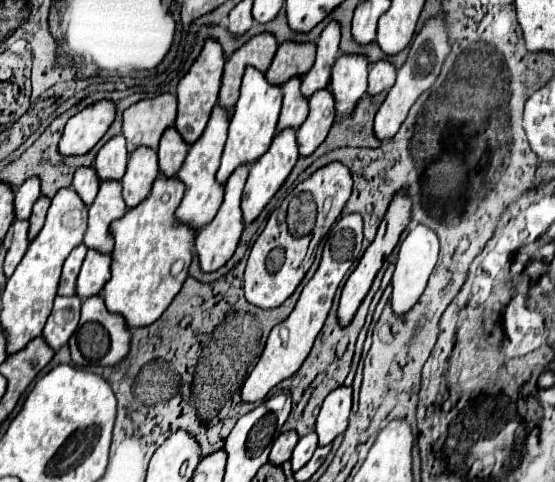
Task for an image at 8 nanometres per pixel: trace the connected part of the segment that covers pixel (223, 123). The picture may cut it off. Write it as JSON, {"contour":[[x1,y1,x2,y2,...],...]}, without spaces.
{"contour":[[217,103,211,111,211,117,209,117,209,123,207,123,203,135,189,147,189,155,187,155,183,167,177,173,177,177,185,183,187,189,185,189,185,197,183,197,175,215,181,223,189,223,195,229,201,229,203,225,207,225,213,219,213,215,219,211,221,199,225,195,225,187,223,187,223,183,217,181,215,173,219,169,219,159,221,159,223,145,225,145,225,139,227,139,229,123,231,123,231,115,227,113,225,107,221,107]]}

